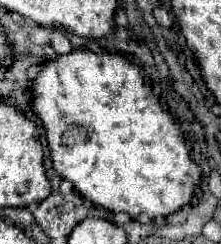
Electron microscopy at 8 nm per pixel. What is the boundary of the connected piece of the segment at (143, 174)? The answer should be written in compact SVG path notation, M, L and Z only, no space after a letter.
M72 51L68 55L56 55L54 59L46 61L40 69L40 73L36 75L36 79L32 81L32 93L34 93L34 99L32 99L32 111L34 115L42 121L44 129L46 129L46 139L48 139L48 151L50 151L50 161L52 161L52 167L60 173L62 179L70 181L74 185L74 189L84 197L88 199L90 203L94 205L100 205L108 211L124 211L128 213L130 217L136 217L140 213L146 213L148 217L164 217L164 215L170 215L174 211L178 211L180 207L188 205L194 197L194 189L198 187L200 183L200 167L190 159L190 153L186 149L186 143L182 139L182 133L178 129L178 125L174 125L174 119L170 117L168 111L164 111L158 103L158 99L154 97L152 89L142 83L142 75L140 75L140 67L130 63L128 59L124 57L118 57L118 55L102 55L102 53L92 53L92 51Z

